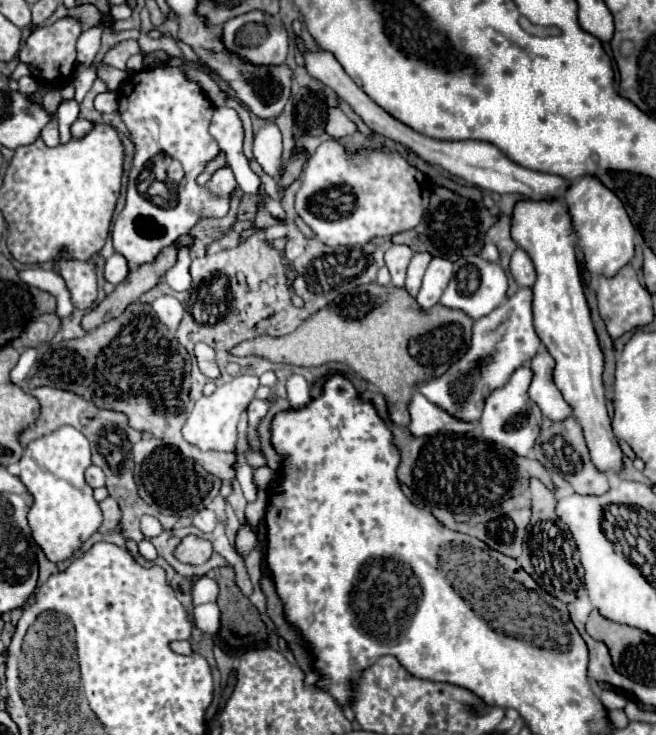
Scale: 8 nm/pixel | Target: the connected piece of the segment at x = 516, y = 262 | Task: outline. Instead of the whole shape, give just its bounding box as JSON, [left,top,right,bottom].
[510,249,536,287]

